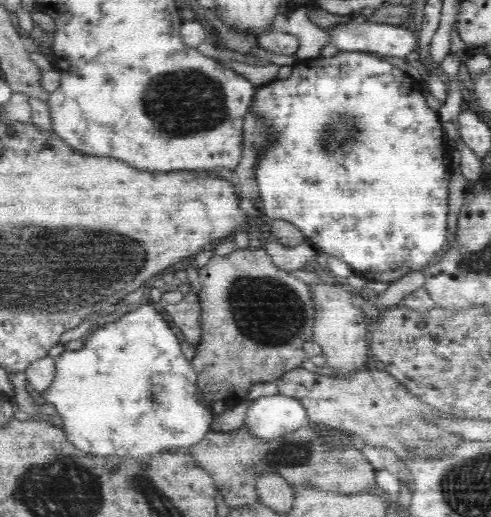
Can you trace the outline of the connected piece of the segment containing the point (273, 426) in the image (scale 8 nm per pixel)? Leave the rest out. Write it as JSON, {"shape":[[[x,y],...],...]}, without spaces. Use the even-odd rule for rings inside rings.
{"shape":[[[278,393],[250,402],[244,426],[256,439],[275,440],[311,424],[307,418],[307,411],[299,399]]]}

